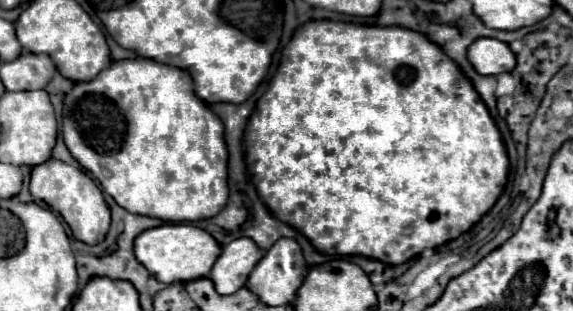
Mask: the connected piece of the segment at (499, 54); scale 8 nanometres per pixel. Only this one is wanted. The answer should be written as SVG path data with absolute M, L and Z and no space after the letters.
M482 37L468 47L468 61L480 75L500 75L514 69L516 55L510 51L508 43Z

